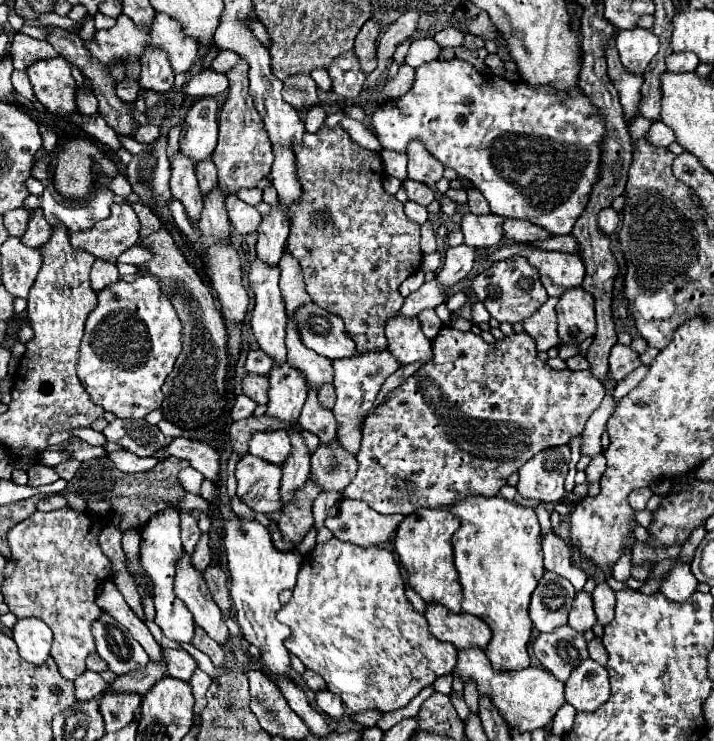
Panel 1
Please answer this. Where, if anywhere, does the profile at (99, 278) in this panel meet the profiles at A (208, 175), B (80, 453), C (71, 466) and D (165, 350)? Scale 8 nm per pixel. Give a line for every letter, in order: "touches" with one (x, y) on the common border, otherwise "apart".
A: apart
B: apart
C: apart
D: touches (108, 285)

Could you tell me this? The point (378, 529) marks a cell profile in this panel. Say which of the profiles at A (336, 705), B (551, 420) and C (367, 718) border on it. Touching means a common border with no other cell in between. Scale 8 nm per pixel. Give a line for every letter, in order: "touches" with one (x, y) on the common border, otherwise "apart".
A: apart
B: touches (374, 509)
C: apart

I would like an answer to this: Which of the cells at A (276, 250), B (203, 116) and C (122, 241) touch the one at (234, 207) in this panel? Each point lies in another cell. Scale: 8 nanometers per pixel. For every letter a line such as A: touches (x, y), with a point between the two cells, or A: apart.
A: touches (259, 223)
B: apart
C: apart

